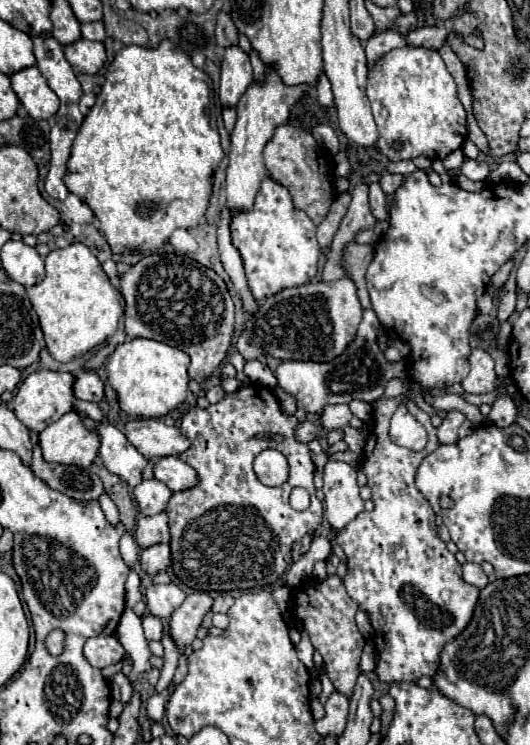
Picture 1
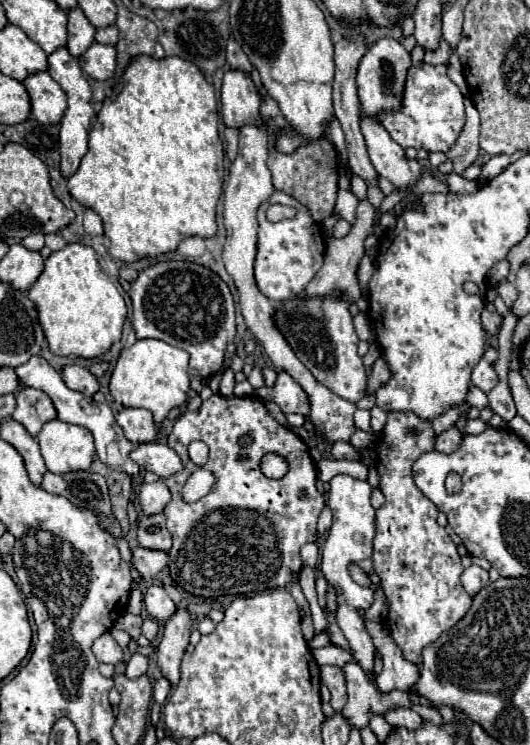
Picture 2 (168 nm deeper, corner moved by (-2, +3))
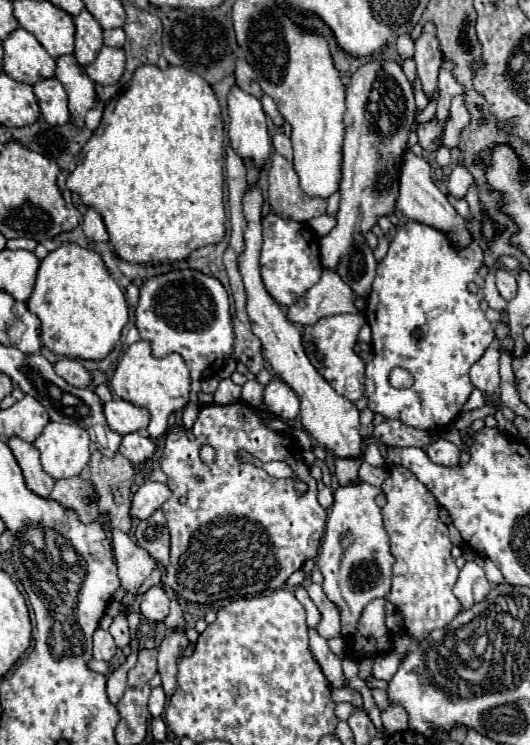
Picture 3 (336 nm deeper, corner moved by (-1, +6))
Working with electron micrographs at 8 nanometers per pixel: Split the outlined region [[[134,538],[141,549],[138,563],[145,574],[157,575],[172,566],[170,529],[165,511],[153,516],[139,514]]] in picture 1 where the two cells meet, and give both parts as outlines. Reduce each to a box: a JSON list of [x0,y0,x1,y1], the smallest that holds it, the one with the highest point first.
[[134,511,170,550],[140,543,172,575]]

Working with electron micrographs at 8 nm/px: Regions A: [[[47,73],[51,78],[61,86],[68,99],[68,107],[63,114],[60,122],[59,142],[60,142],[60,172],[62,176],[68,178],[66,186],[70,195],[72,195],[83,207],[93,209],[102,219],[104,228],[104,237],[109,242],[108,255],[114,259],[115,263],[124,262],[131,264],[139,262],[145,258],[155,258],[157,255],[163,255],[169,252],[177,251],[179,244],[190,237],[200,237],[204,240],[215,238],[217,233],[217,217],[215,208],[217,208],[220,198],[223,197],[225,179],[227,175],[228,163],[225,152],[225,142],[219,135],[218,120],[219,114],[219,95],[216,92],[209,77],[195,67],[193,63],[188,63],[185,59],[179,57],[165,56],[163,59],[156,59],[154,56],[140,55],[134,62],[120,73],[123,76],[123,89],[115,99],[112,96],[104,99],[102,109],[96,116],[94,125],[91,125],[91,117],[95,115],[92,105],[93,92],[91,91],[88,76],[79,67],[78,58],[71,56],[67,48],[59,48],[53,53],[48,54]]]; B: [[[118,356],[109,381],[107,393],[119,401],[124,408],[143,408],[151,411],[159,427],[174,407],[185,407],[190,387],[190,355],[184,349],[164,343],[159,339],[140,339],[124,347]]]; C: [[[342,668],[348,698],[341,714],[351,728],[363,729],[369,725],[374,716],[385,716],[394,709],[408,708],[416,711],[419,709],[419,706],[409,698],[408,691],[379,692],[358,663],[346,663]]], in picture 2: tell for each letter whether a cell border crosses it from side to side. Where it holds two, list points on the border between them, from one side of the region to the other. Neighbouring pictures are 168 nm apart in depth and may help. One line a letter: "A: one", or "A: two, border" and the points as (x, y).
A: two, border (92, 126), (88, 133), (87, 149), (76, 169), (67, 177)
B: one
C: one

